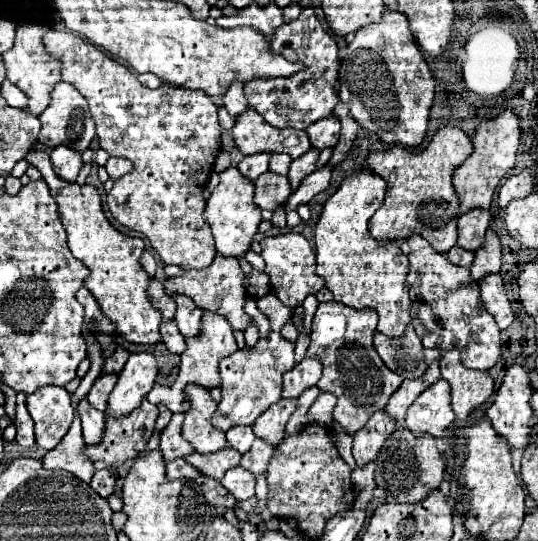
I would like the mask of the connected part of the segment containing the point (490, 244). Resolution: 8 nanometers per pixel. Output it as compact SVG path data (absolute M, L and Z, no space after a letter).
M493 228L487 230L487 238L481 248L475 250L475 260L471 264L471 276L479 282L483 276L501 270L501 242Z

